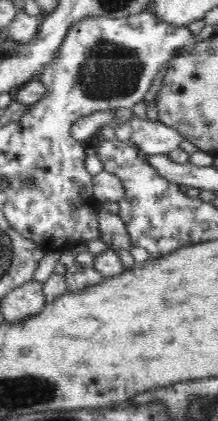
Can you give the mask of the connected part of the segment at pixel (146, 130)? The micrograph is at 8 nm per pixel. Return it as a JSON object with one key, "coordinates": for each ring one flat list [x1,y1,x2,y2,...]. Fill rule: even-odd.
{"coordinates":[[136,115,117,125,115,134,117,140,145,155,169,154,185,140,173,127]]}

